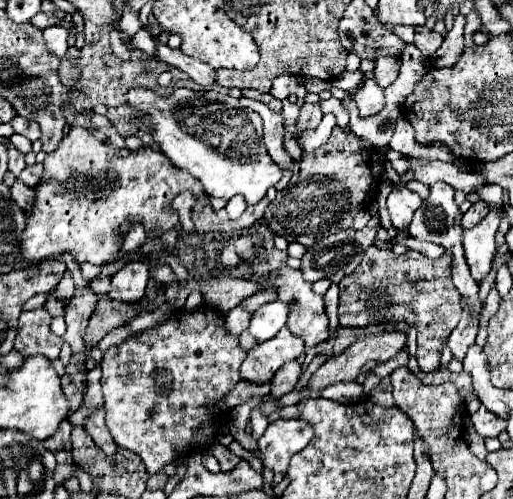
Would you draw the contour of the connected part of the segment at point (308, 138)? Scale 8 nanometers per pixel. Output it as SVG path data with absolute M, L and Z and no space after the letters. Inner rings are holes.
M326 113L316 129L304 129L298 135L298 143L302 145L302 149L306 149L306 153L314 153L318 147L322 147L328 141L334 127L336 127L336 117L332 113Z

